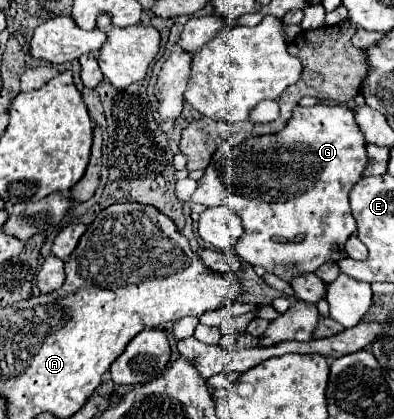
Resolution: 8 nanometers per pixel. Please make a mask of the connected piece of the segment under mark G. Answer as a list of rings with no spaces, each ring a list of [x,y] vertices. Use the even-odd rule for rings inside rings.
[[[317,104],[311,108],[297,106],[293,110],[293,118],[287,122],[281,134],[277,132],[269,136],[249,138],[241,146],[223,146],[207,166],[191,200],[205,206],[225,204],[227,208],[235,210],[243,220],[243,238],[239,238],[235,246],[239,258],[253,266],[263,266],[269,274],[275,274],[285,282],[291,282],[293,278],[299,278],[305,272],[315,272],[325,262],[339,262],[341,258],[347,258],[345,242],[355,232],[355,218],[351,216],[349,194],[363,176],[367,162],[369,160],[365,150],[365,138],[349,106],[345,104]],[[289,217],[293,218],[295,230],[305,232],[305,240],[275,242],[273,230],[269,230],[267,221],[284,221]]]

